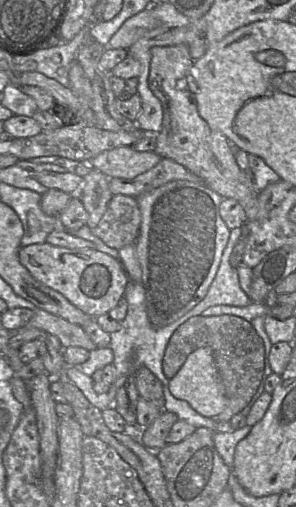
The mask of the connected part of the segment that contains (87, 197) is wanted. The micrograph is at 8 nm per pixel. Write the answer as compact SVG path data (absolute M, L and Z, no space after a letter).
M91 169L83 177L81 190L73 196L78 196L88 213L87 226L92 229L97 226L107 209L113 194L109 189L109 180L102 172Z

